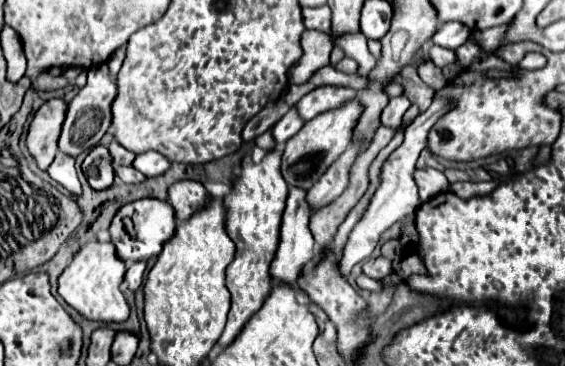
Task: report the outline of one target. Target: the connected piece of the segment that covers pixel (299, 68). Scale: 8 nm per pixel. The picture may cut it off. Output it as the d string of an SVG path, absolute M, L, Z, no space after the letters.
M309 30L309 32L303 32L303 36L301 36L301 48L303 48L303 54L289 72L291 84L303 84L317 70L327 66L333 42L331 42L331 36L327 32Z

